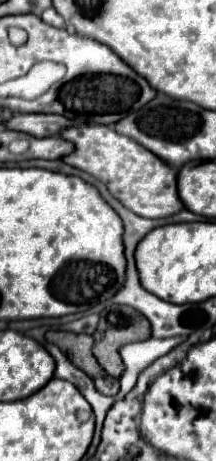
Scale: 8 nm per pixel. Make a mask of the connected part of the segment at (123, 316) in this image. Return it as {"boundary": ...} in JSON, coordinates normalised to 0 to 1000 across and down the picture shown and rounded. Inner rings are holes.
{"boundary":[[[505,664],[468,677],[431,733],[431,768],[449,785],[505,816],[551,820],[569,811],[551,755],[597,742],[699,733],[699,707],[681,690],[606,664]]]}

